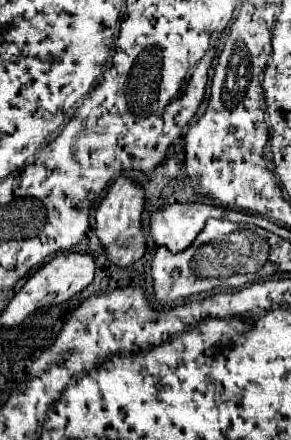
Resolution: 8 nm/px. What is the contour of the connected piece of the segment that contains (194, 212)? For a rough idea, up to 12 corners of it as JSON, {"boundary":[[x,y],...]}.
{"boundary":[[174,203],[152,213],[156,247],[182,253],[226,209]]}

